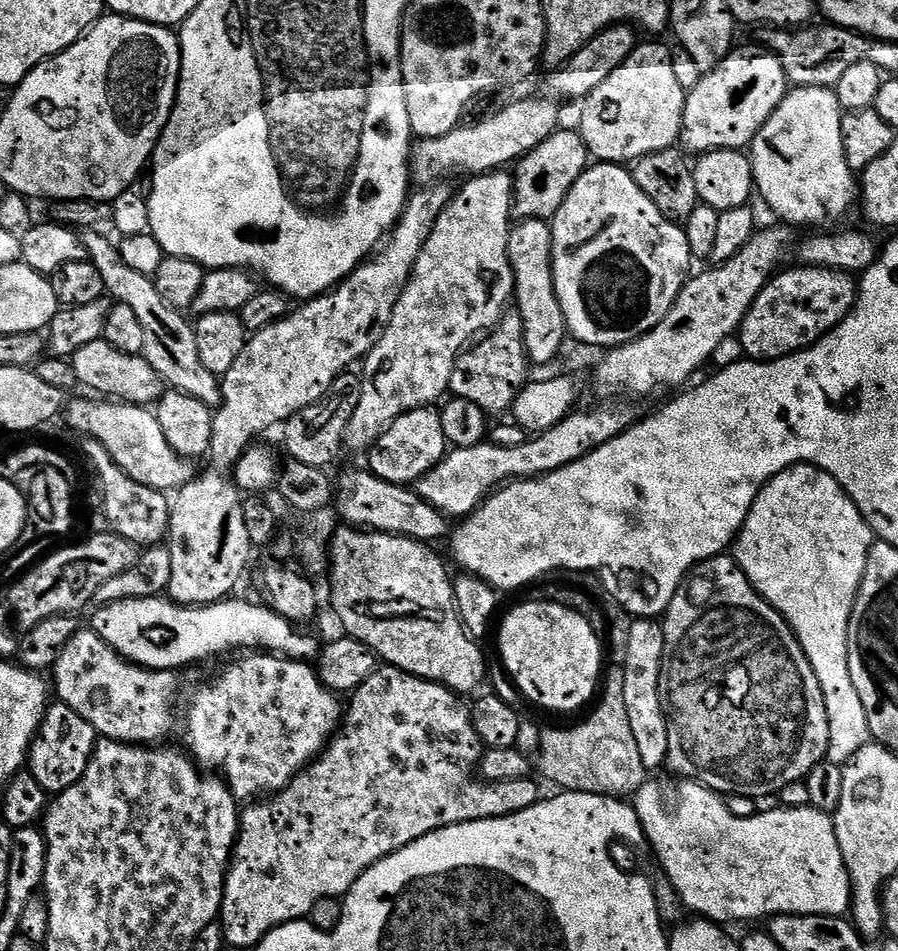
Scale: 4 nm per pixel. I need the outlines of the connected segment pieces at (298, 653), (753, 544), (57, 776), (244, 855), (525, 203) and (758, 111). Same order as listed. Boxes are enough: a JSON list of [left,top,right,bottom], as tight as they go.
[[90,546,320,671],[734,464,874,766],[27,703,97,792],[224,666,534,921],[514,130,590,220],[682,46,790,153]]

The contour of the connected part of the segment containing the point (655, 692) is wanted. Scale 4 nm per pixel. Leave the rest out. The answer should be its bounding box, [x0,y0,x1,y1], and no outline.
[624,618,668,770]

